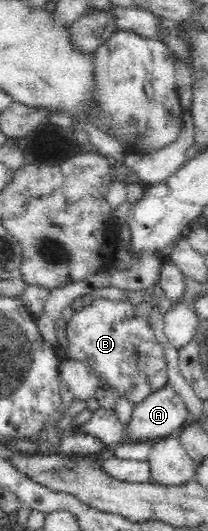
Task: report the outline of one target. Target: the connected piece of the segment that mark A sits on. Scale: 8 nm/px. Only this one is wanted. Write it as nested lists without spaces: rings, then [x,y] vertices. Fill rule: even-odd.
[[[167,383],[133,406],[123,436],[126,441],[154,441],[179,432],[191,418],[177,391]]]

